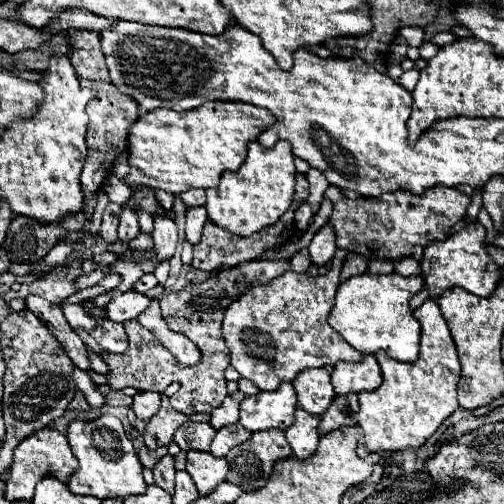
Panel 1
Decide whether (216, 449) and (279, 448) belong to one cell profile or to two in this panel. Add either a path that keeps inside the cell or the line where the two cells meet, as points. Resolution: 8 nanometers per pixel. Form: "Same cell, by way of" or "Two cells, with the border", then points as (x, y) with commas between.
Two cells, with the border (226, 458), (228, 452), (231, 451), (233, 447), (237, 447), (237, 445), (240, 445), (241, 443), (248, 441), (251, 438), (252, 434)

